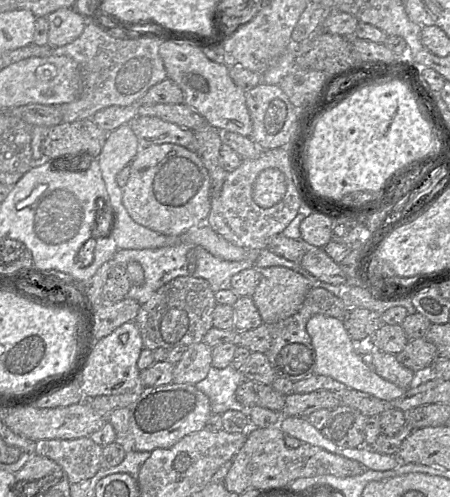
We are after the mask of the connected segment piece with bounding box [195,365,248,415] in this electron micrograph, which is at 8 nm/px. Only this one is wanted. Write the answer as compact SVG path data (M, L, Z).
M231 365L218 369L211 367L207 377L195 386L209 399L212 414L223 414L234 410L247 414L247 408L236 398L236 390L246 381L245 376Z

